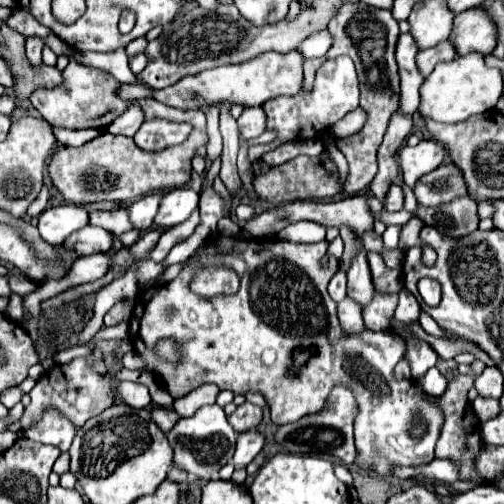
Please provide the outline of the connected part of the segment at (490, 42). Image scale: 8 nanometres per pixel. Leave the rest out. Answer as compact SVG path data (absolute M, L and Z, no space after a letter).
M481 7L455 15L449 37L459 55L467 55L471 51L491 55L497 47L497 27L493 25L489 13L485 13Z

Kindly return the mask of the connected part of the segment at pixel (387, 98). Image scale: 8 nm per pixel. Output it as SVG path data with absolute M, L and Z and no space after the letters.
M345 3L339 13L329 23L329 33L333 33L333 45L327 57L349 55L355 61L359 85L361 85L361 107L367 111L367 123L361 133L345 137L341 141L341 153L347 157L349 175L345 181L347 195L363 193L373 177L377 175L377 149L383 141L391 113L399 107L399 75L395 63L395 47L399 37L399 25L391 11L371 9L365 3Z

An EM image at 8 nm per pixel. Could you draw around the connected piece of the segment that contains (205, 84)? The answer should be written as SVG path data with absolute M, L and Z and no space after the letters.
M299 51L291 53L261 53L245 63L237 65L221 65L217 69L201 71L193 77L183 77L181 81L161 89L161 91L147 91L139 85L121 85L119 97L125 101L131 99L143 99L143 97L155 97L157 101L177 107L177 109L203 109L207 105L243 105L243 107L259 107L269 99L275 99L279 95L295 95L301 89L303 83L303 57Z

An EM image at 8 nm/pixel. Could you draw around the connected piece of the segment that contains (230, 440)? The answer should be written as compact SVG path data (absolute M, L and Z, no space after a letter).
M215 403L215 405L201 407L193 417L179 419L179 423L167 435L167 439L175 451L175 465L179 469L185 469L187 473L193 473L199 479L207 481L207 479L211 479L211 471L221 469L223 465L227 465L233 459L237 433L229 425L225 411Z

